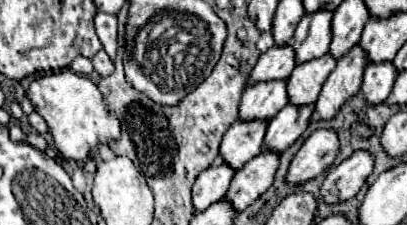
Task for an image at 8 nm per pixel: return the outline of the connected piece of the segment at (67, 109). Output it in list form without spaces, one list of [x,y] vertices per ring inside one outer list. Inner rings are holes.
[[[71,69],[31,81],[27,97],[33,101],[37,113],[47,121],[55,147],[65,159],[83,161],[95,147],[109,145],[121,135],[121,123],[117,115],[107,109],[97,85],[89,77],[77,75]]]

